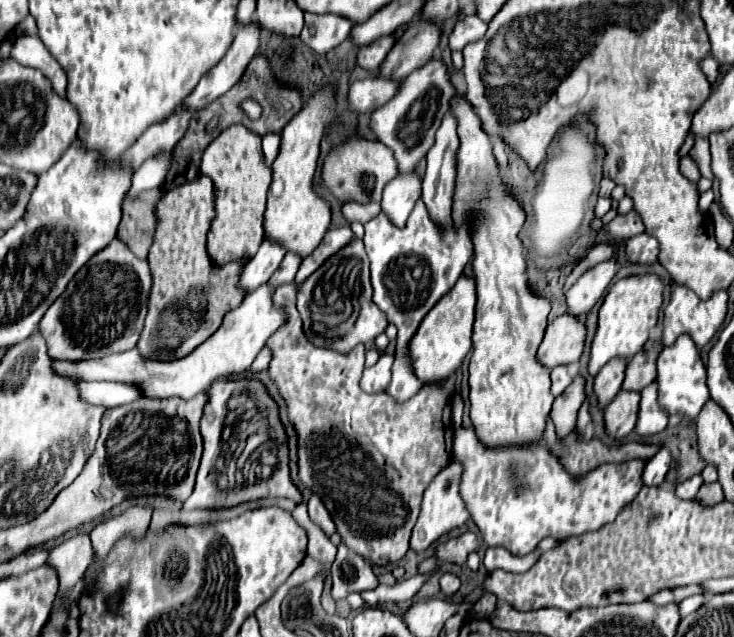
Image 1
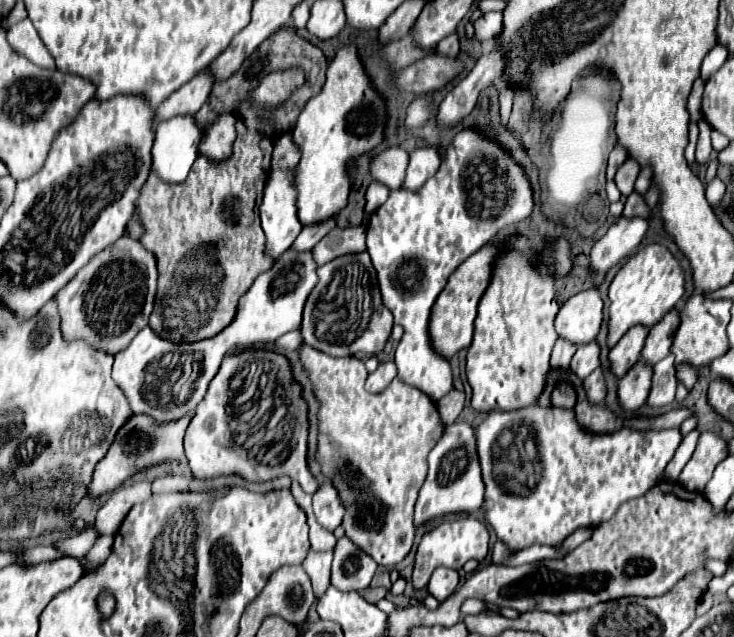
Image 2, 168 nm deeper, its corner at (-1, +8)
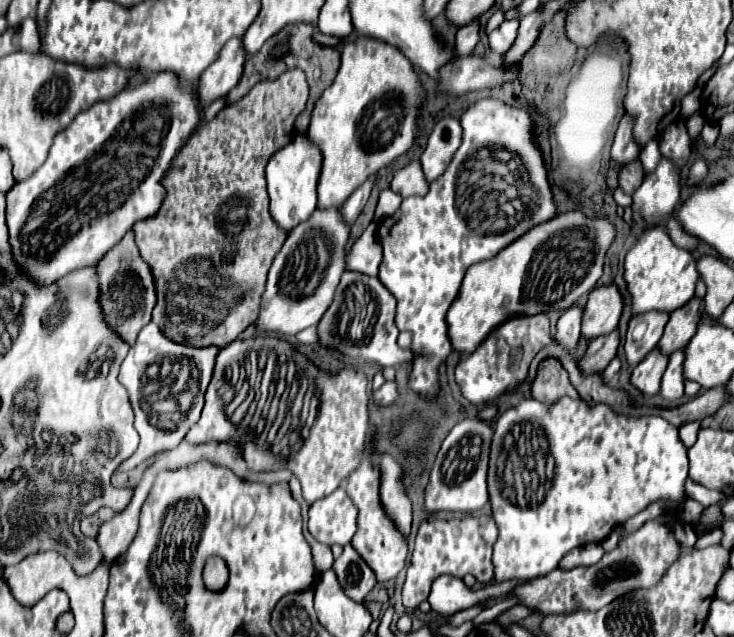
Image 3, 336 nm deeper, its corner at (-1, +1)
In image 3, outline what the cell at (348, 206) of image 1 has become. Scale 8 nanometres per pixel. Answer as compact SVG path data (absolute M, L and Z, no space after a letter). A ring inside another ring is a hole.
M384 189L384 191L380 193L380 199L378 199L376 219L384 219L384 217L394 215L400 205L402 205L402 197L400 197L398 193L394 193L392 189Z

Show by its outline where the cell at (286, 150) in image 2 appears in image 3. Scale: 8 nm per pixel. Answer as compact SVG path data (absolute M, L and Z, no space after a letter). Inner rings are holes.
M296 135L286 147L276 151L266 167L266 179L268 179L268 195L270 195L270 215L274 221L286 229L292 231L302 219L308 219L310 211L316 209L318 201L318 179L322 169L322 153L320 149L308 139L308 135Z

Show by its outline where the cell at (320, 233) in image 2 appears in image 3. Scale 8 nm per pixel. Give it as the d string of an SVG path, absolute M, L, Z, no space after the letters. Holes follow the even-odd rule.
M378 173L370 175L370 177L358 187L358 191L354 191L354 195L350 195L350 197L346 199L346 203L342 205L342 215L344 215L346 223L352 225L352 223L358 219L358 215L362 213L368 197L370 197L370 191L372 191L376 179L378 179Z

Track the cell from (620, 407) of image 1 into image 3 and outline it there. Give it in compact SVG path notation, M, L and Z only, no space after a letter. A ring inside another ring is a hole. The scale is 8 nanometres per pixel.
M658 347L652 349L632 371L632 385L636 385L644 395L654 395L660 391L660 379L666 371L668 355Z

